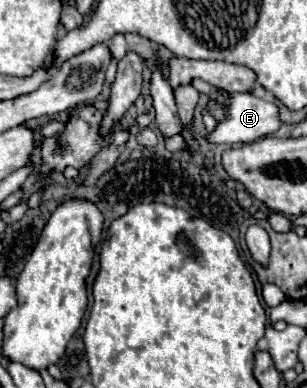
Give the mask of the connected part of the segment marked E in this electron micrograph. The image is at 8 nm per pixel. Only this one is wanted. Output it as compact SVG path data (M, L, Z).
M198 78L192 80L192 86L198 92L202 92L202 94L206 94L210 98L216 98L220 104L228 104L228 118L224 122L220 122L212 134L208 134L210 142L230 144L230 146L232 144L246 144L246 142L254 142L254 140L272 136L282 126L282 122L280 122L280 110L270 100L262 100L262 98L256 98L252 94L228 94L228 96L222 96L222 94L216 92L214 86L210 86L210 84L206 84L206 82L198 80Z

